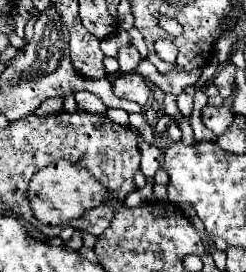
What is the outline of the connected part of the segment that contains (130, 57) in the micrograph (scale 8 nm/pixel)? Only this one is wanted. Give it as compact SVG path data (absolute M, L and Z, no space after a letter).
M132 45L120 47L120 51L118 51L118 65L120 65L118 71L120 73L126 73L126 71L136 69L138 63L140 63L140 53L136 51L136 47L132 47Z

